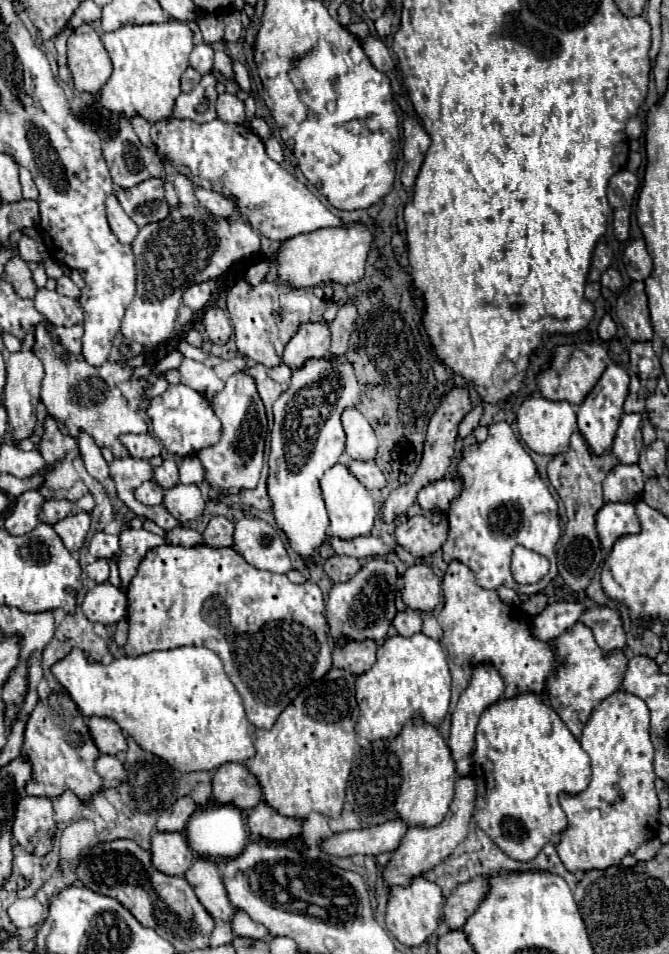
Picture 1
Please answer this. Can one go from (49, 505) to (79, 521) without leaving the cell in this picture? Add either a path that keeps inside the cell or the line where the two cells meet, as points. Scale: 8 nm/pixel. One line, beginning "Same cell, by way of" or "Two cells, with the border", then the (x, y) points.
Two cells, with the border (54, 525), (56, 524), (56, 522), (64, 520), (66, 516), (73, 514), (73, 511), (75, 511), (76, 509)

